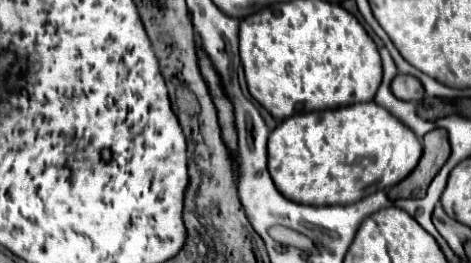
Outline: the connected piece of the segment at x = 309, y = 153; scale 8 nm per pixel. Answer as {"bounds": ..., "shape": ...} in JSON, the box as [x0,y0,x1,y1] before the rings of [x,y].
{"bounds":[268,103,422,205],"shape":[[[356,103],[320,113],[294,115],[278,123],[268,137],[268,171],[276,189],[294,203],[306,205],[350,205],[376,191],[388,189],[408,177],[422,157],[422,143],[418,137],[384,107],[370,103]]]}

